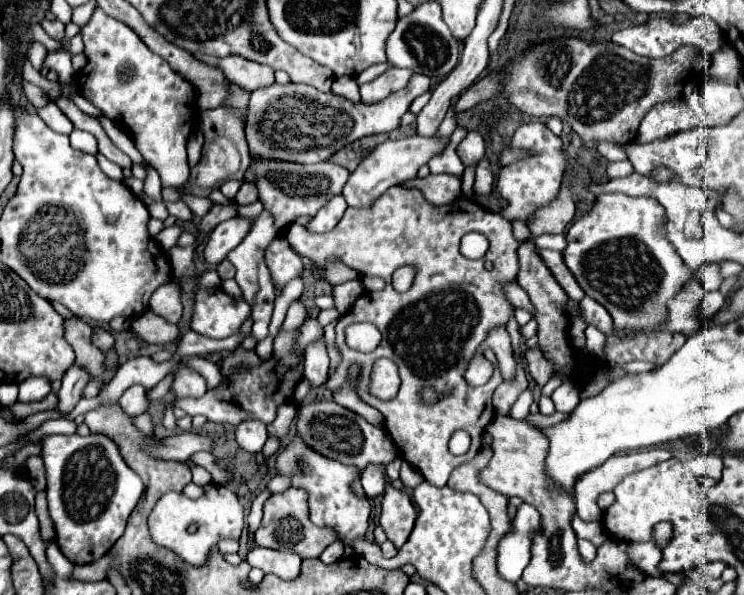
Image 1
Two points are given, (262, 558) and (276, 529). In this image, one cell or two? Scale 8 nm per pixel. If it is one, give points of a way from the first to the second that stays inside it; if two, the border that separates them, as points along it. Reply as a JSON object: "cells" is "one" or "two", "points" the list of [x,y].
{"cells":"two","points":[[255,546],[272,548],[280,551],[294,549],[295,552],[298,553],[298,555],[301,555],[301,558],[303,560]]}

